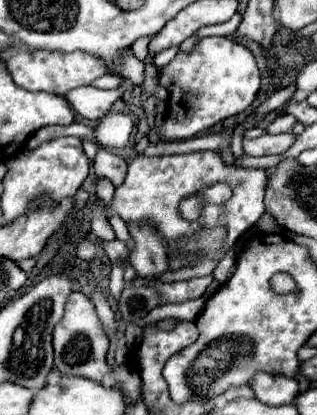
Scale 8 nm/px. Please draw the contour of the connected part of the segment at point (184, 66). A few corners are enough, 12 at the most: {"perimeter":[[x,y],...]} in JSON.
{"perimeter":[[228,37],[178,53],[160,135],[178,141],[246,111],[254,55]]}

